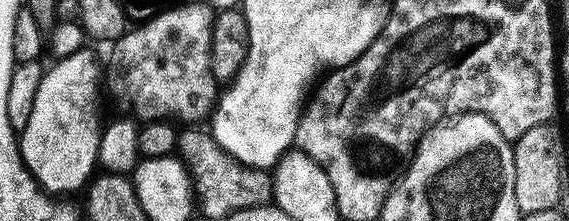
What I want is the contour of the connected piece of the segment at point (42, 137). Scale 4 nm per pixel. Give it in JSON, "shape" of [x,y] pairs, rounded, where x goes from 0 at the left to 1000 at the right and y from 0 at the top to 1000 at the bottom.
{"shape":[[[153,208],[91,294],[77,321],[65,462],[58,462],[58,516],[51,516],[51,570],[44,570],[32,638],[40,742],[62,819],[79,869],[104,878],[97,869],[144,855],[170,760],[178,557],[167,448],[174,398],[178,416],[178,308],[167,294],[167,253]]]}

